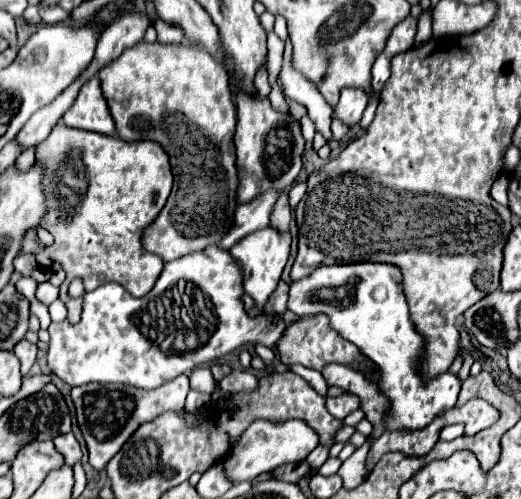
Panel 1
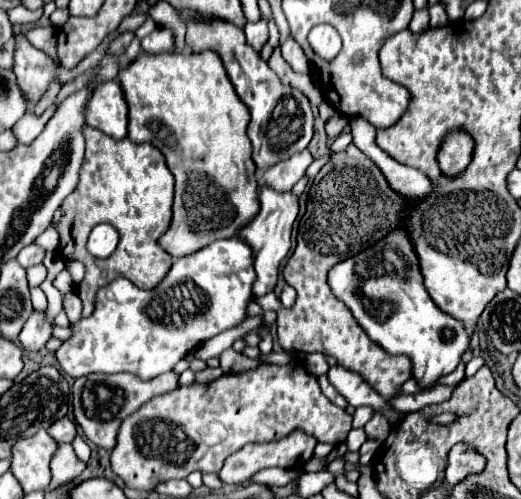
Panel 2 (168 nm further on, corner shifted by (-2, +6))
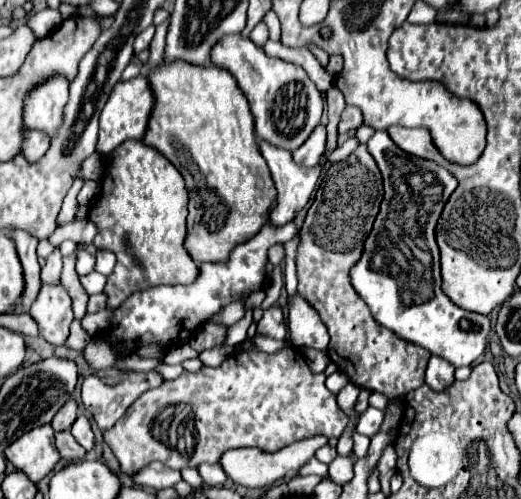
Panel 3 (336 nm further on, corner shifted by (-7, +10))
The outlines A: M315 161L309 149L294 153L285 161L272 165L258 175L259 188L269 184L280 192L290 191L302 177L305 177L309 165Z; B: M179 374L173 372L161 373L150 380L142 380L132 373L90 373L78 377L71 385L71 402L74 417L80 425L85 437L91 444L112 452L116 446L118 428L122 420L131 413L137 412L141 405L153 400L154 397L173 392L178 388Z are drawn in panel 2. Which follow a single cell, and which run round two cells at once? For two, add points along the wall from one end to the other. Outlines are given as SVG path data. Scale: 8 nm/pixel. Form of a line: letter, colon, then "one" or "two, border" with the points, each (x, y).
A: one
B: one

